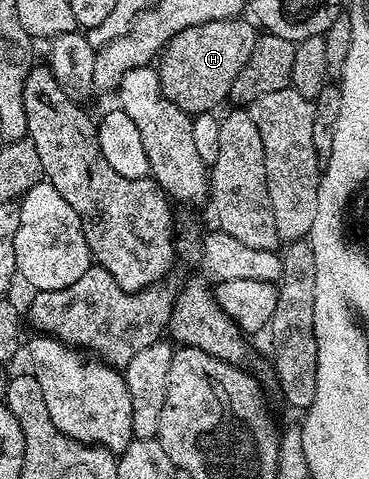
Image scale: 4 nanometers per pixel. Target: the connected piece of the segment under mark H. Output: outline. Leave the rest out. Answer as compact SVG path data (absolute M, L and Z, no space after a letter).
M243 19L201 22L181 30L167 43L158 57L157 71L161 90L173 106L188 114L211 112L230 97L233 78L249 62L257 39L256 25L250 19Z

